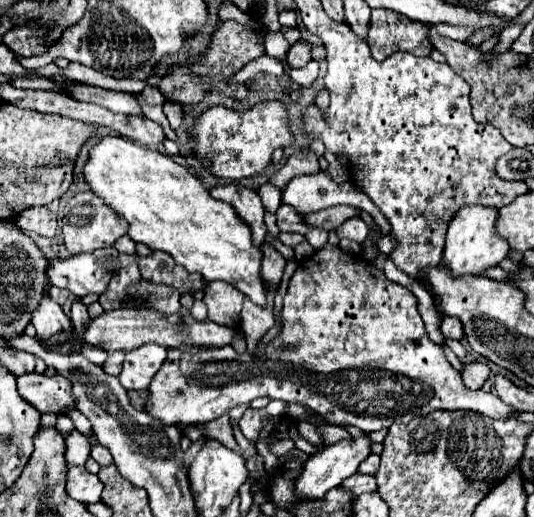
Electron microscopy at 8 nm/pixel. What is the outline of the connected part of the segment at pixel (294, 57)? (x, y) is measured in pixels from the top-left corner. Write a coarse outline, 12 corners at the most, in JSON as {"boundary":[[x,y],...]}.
{"boundary":[[297,41],[287,53],[293,67],[311,61],[311,43]]}

